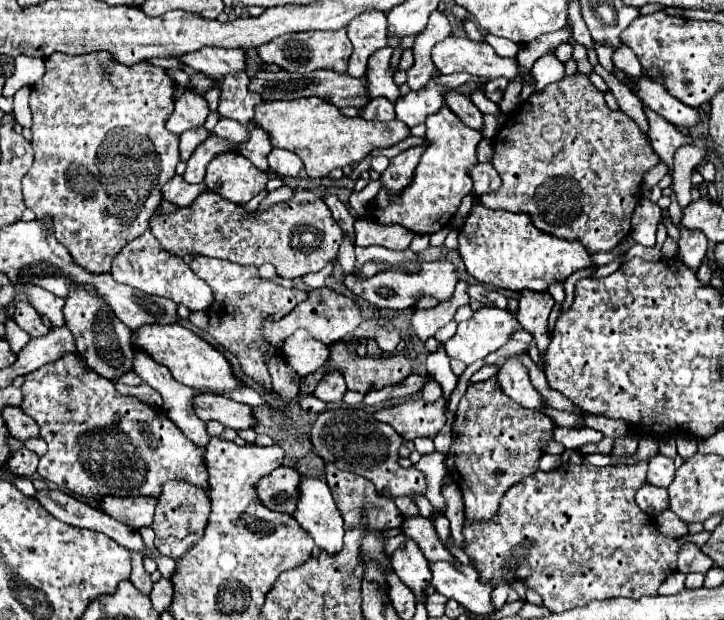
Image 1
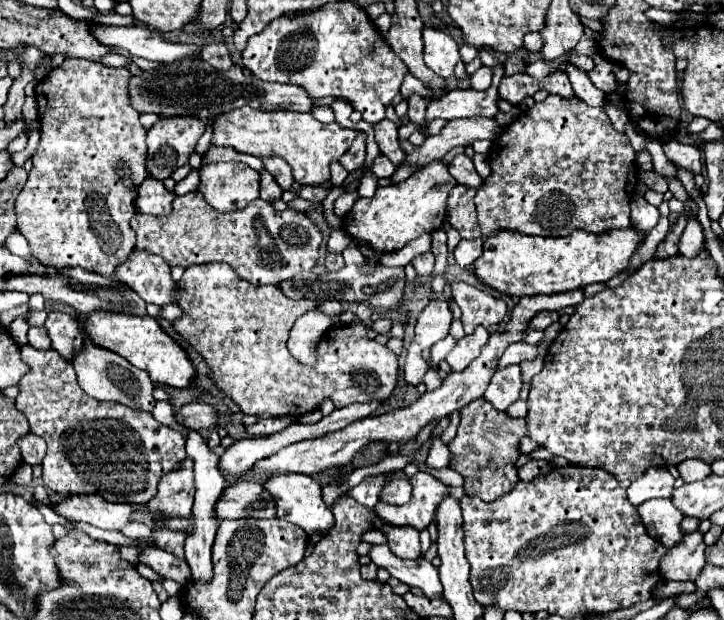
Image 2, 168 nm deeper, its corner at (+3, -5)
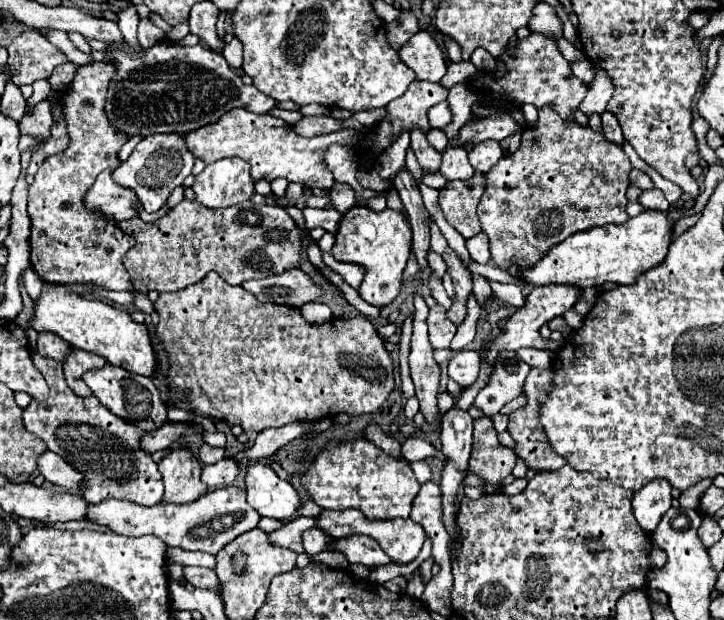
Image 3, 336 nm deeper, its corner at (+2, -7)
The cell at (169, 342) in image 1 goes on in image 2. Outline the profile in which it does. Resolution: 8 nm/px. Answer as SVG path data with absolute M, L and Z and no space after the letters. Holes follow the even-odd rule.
M98 311L92 313L82 321L84 333L90 335L98 345L116 351L118 355L126 357L138 369L144 369L154 383L164 383L170 387L190 387L196 377L196 365L188 357L188 353L160 327L154 317L136 317L136 315L120 315Z

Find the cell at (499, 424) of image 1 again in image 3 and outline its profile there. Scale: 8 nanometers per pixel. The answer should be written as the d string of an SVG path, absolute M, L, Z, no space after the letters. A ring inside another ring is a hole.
M489 417L475 419L473 431L473 451L469 459L469 471L487 481L487 491L493 493L499 489L499 483L511 475L517 455L513 449L503 447L497 441L497 431Z

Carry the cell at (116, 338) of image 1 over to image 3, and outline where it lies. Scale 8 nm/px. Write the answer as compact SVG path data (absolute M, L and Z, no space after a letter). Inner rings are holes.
M105 365L103 369L93 369L93 371L85 373L85 383L91 387L95 397L111 413L115 413L117 417L121 417L129 423L135 423L145 433L149 433L153 429L159 429L161 425L167 423L167 407L163 405L163 401L159 397L159 391L149 377L129 373L127 369L117 367L117 365Z

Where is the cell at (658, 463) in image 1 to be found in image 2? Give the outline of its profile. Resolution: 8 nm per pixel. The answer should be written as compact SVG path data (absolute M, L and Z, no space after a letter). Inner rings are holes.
M650 467L648 471L644 471L640 479L636 479L628 487L628 499L634 507L638 507L648 499L670 497L672 489L674 489L674 477L670 475L670 471L666 467Z

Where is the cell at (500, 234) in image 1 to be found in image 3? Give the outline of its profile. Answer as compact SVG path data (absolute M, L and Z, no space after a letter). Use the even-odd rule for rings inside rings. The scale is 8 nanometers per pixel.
M645 209L637 217L631 217L627 223L611 225L611 231L607 231L607 227L597 227L569 237L565 243L555 245L533 269L519 269L519 275L525 277L525 281L533 287L565 283L585 289L599 287L607 281L633 285L639 275L665 261L671 237L673 223L669 221L667 213Z

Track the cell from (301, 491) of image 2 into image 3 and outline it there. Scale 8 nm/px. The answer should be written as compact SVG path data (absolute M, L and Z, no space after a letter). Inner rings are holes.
M263 461L247 463L245 473L247 503L263 517L287 519L299 507L299 495L289 481L279 479Z

